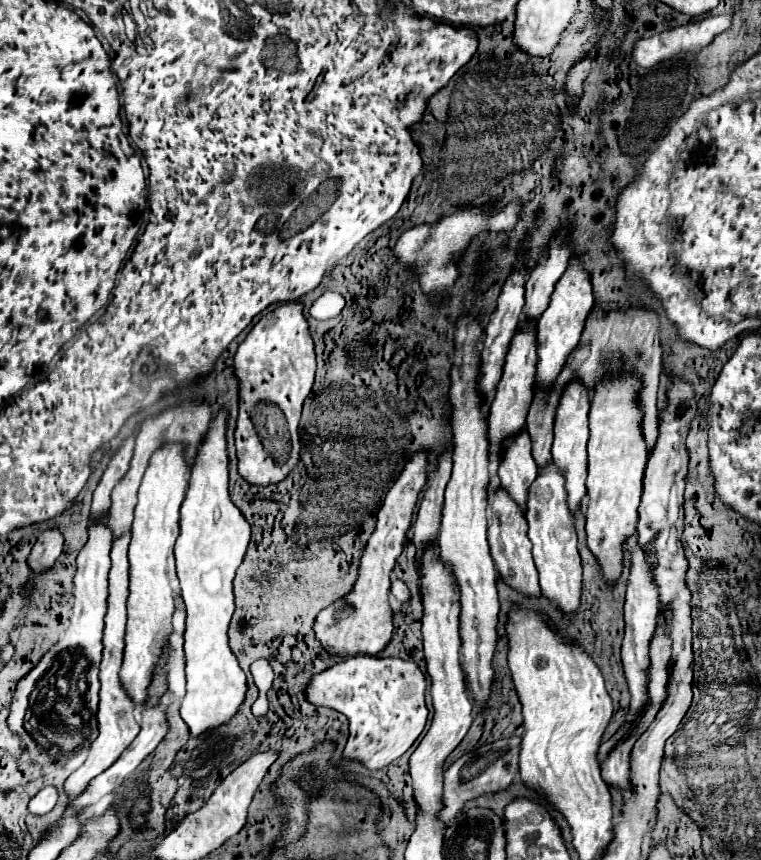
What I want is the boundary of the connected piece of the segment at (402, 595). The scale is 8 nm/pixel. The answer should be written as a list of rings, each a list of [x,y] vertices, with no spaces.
[[[392,580],[392,596],[400,602],[400,604],[408,604],[410,602],[410,590],[404,582],[400,580]]]

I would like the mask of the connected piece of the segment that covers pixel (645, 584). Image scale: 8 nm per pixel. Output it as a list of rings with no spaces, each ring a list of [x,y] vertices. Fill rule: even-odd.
[[[626,540],[626,550],[630,552],[630,576],[628,576],[628,588],[626,588],[626,602],[624,602],[624,622],[626,622],[626,636],[622,642],[622,662],[624,662],[624,672],[628,678],[632,702],[630,702],[630,712],[622,724],[629,726],[636,718],[636,712],[644,706],[646,702],[646,668],[648,668],[648,644],[650,638],[654,636],[656,628],[656,614],[658,614],[658,586],[654,584],[654,568],[656,560],[648,552],[642,552],[642,546],[638,542]]]

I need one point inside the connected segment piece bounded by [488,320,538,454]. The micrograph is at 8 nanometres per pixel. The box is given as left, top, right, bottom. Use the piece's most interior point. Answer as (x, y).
(513, 397)

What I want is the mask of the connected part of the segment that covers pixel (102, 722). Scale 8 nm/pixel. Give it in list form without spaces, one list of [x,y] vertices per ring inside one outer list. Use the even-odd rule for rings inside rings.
[[[124,532],[120,538],[116,538],[112,542],[112,568],[108,574],[108,582],[110,582],[110,596],[108,596],[108,612],[106,612],[106,626],[104,626],[104,658],[100,662],[100,702],[98,702],[98,712],[96,712],[96,720],[98,720],[98,738],[92,742],[90,752],[86,762],[74,772],[70,774],[70,778],[66,780],[64,788],[72,798],[76,798],[86,786],[88,782],[98,776],[102,770],[106,770],[118,756],[120,752],[136,738],[136,734],[140,732],[140,726],[136,724],[134,718],[134,702],[130,700],[130,696],[126,694],[126,690],[122,688],[122,680],[120,680],[120,666],[122,666],[122,658],[124,658],[124,636],[126,636],[126,598],[128,598],[128,544],[130,544],[130,532]]]

